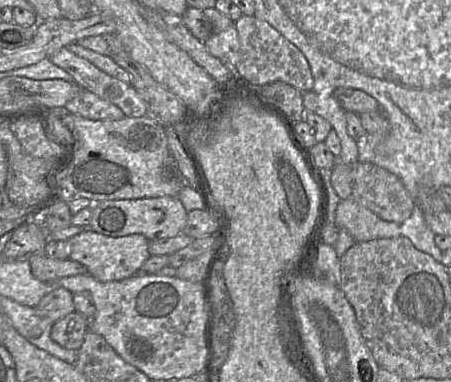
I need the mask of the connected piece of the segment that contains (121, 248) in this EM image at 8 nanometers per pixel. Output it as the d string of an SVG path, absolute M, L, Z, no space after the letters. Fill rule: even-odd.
M84 229L67 240L69 258L84 265L88 274L101 282L119 281L140 273L149 258L149 240L142 234L121 237L107 236L92 229Z

